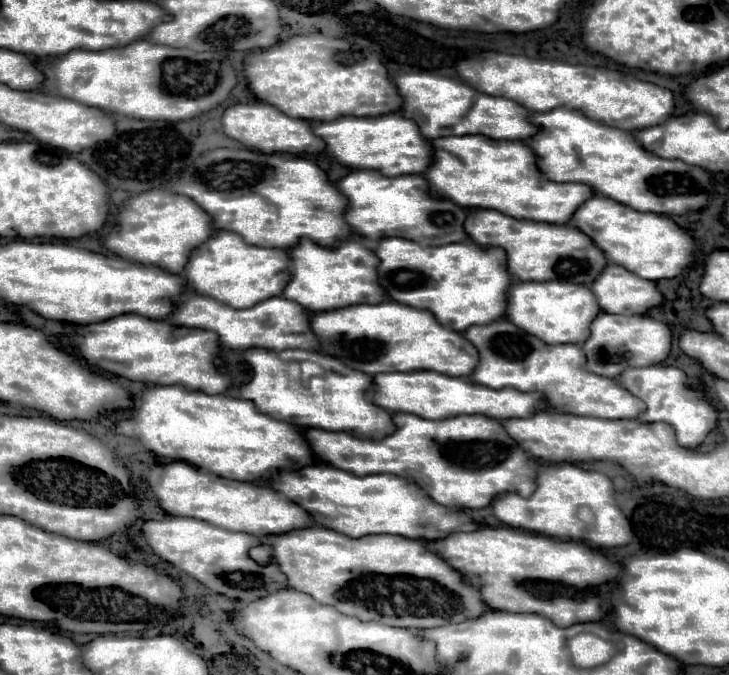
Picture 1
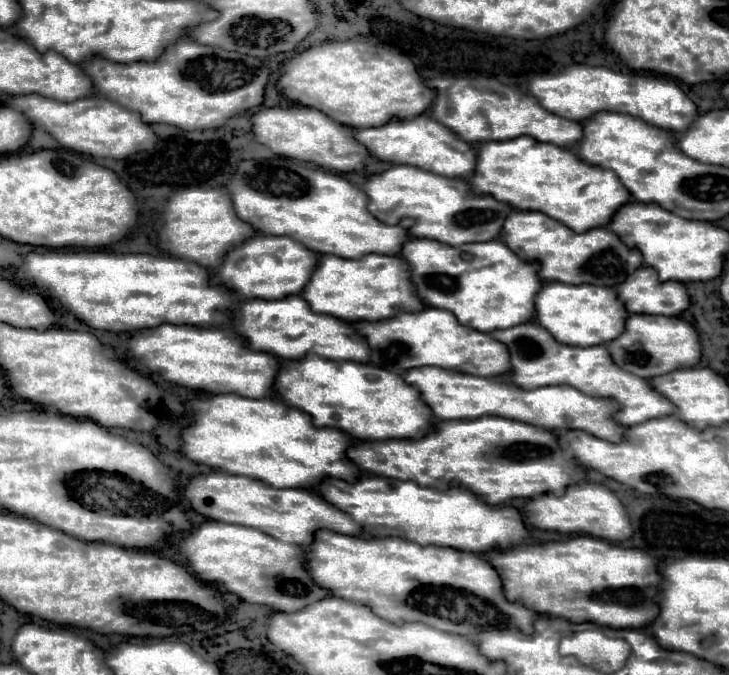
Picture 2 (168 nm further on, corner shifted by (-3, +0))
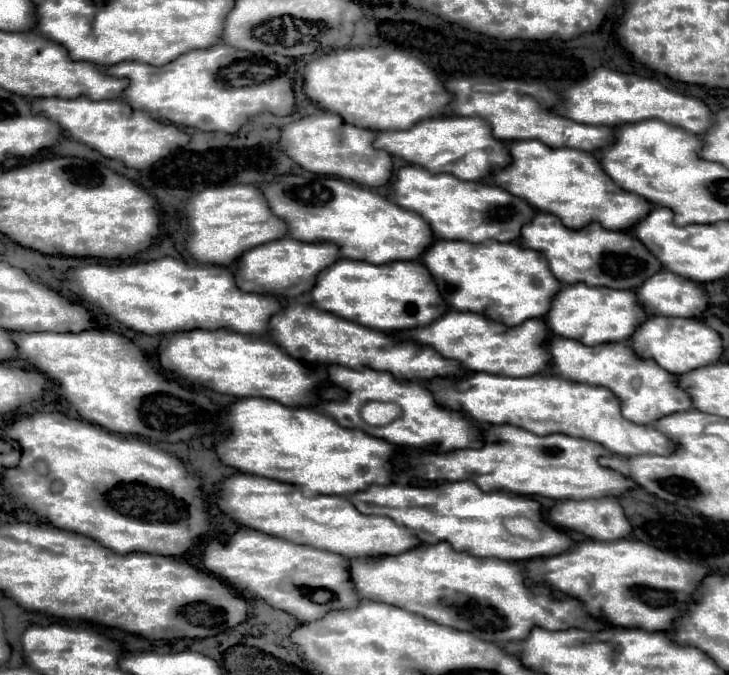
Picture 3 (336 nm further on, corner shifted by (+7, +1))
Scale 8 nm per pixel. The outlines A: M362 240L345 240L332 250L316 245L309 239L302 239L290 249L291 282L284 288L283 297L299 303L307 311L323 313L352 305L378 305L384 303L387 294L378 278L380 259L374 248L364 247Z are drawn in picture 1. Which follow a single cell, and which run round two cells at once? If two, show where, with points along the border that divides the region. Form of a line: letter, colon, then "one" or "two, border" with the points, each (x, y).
A: one

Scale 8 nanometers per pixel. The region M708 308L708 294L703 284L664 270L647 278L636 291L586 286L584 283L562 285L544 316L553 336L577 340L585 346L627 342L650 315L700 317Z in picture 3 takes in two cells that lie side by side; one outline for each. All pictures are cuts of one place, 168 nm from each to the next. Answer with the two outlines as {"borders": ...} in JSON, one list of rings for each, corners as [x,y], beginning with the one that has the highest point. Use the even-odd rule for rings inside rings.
{"borders":[[[[668,270],[647,278],[636,293],[649,315],[699,318],[708,308],[708,294],[702,283]]],[[[584,283],[562,285],[544,316],[553,336],[577,340],[585,346],[627,342],[649,313],[637,299],[636,291],[586,286]]]]}

